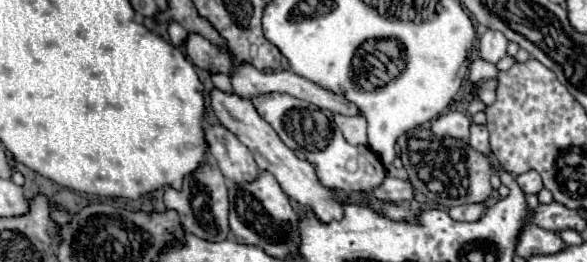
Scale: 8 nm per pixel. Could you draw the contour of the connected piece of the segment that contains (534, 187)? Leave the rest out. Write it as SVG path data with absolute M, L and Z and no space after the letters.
M528 171L516 177L520 189L524 191L524 195L538 195L542 191L542 179L536 171Z

